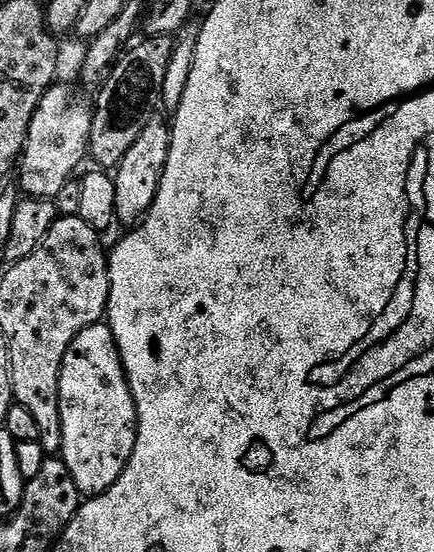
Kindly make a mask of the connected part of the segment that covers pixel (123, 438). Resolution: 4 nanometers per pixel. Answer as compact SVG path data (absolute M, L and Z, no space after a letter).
M108 322L83 329L83 333L71 341L71 349L67 349L59 373L59 413L59 458L70 470L82 496L102 495L119 481L137 440L137 406Z

